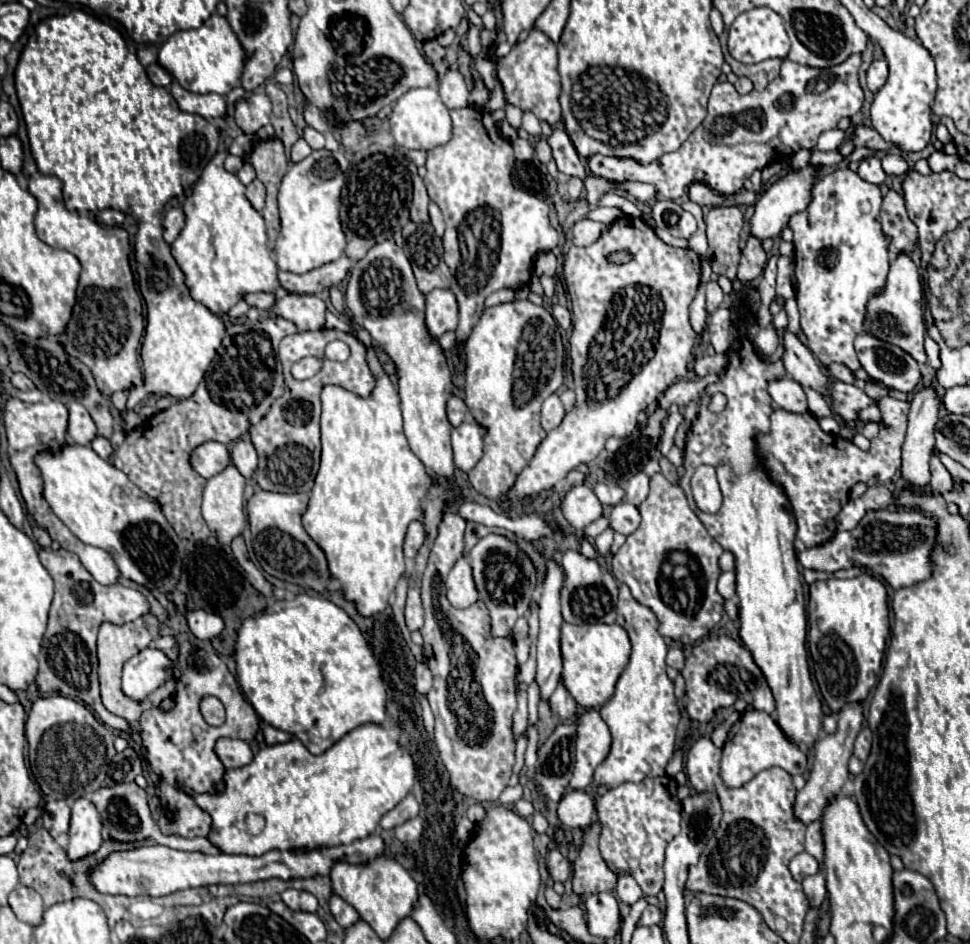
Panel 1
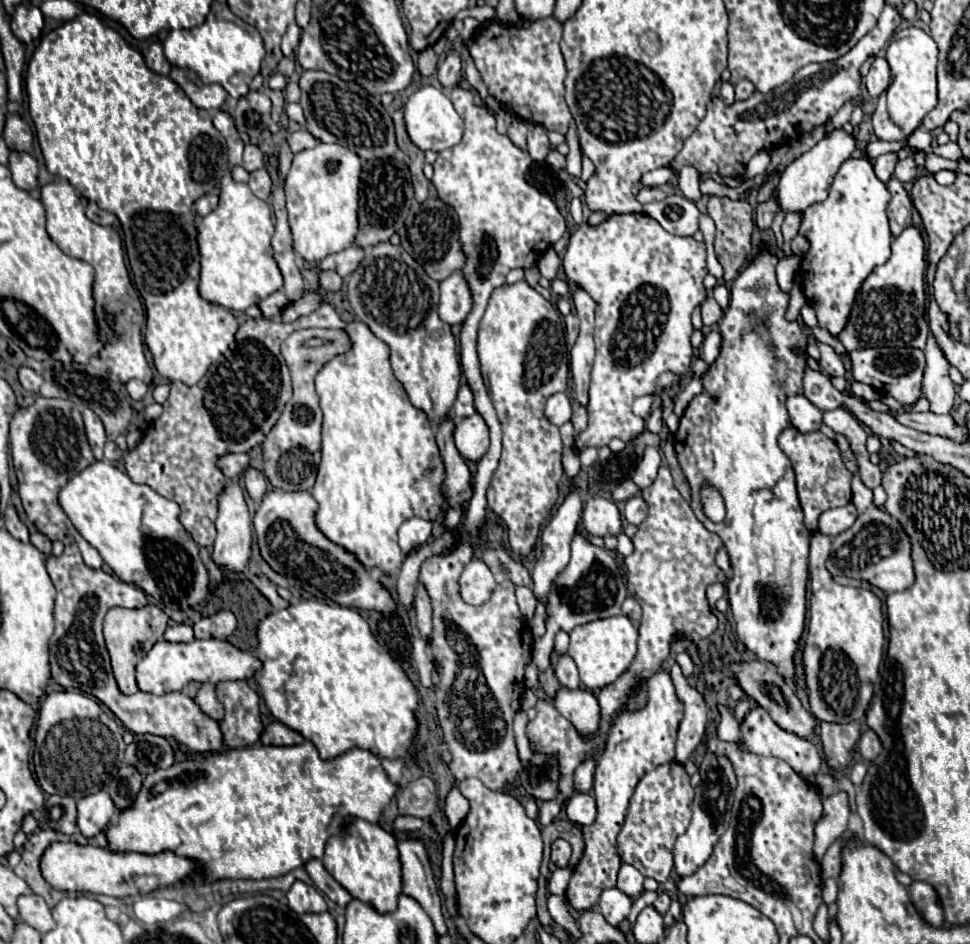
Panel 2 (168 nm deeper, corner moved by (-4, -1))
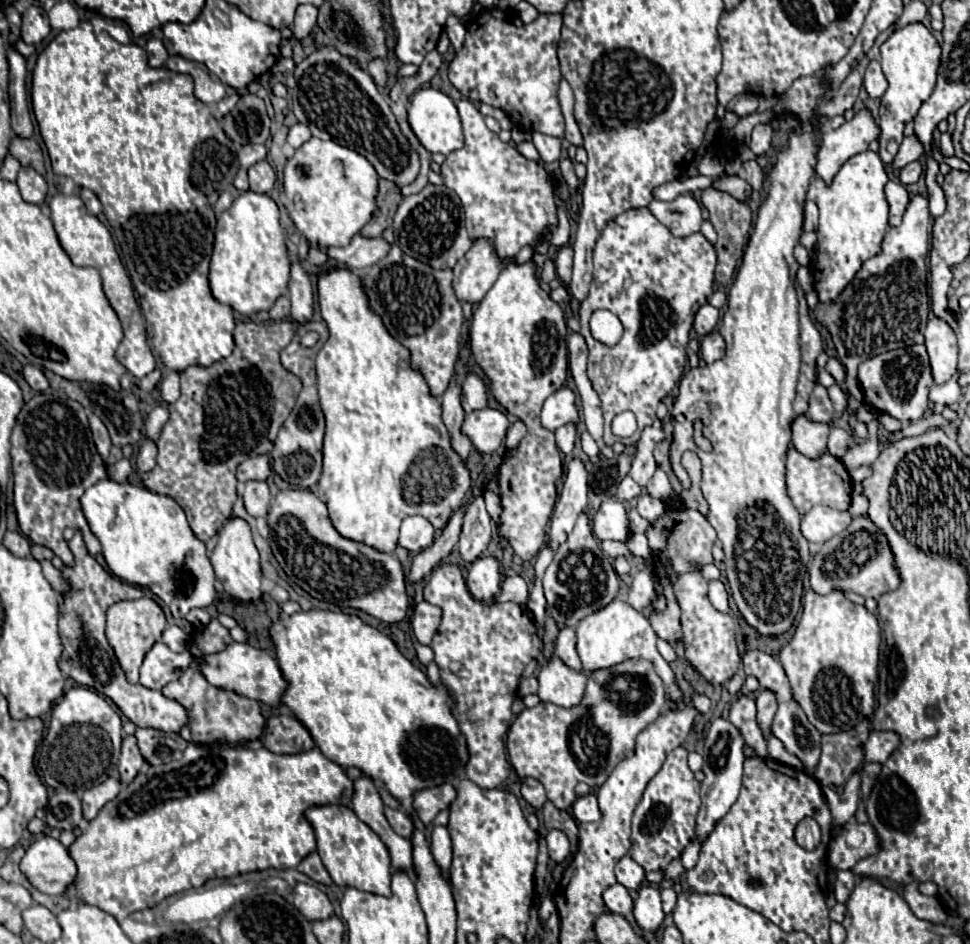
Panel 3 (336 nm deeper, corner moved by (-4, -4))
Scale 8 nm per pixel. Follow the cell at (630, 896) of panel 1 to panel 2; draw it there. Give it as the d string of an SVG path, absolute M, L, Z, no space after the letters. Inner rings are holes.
M622 864L620 866L620 872L618 872L618 888L628 894L632 900L638 898L644 888L642 888L642 882L644 882L644 876L630 864Z

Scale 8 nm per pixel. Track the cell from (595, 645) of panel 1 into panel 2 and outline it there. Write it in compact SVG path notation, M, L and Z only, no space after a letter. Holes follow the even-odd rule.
M610 616L602 620L594 620L588 624L580 624L570 632L570 648L568 654L574 658L582 686L588 690L600 690L602 686L614 682L632 662L636 654L636 640L638 640L638 628L628 616Z

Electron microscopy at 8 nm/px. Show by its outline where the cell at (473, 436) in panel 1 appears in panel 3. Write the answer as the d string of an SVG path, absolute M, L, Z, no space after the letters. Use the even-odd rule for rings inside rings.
M486 407L466 415L462 433L480 453L494 453L504 443L508 425L508 417L502 411Z

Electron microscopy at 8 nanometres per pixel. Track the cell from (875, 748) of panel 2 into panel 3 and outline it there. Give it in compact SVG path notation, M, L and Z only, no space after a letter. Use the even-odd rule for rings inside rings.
M872 731L868 741L864 743L864 759L870 763L884 763L890 753L898 747L900 739L890 731Z

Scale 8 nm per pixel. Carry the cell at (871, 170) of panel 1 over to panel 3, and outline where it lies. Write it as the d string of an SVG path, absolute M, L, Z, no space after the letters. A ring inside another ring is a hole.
M904 137L904 141L902 141L902 145L900 145L900 149L898 149L898 153L896 153L896 157L894 157L894 161L892 161L890 167L894 171L898 171L904 165L920 159L922 155L924 155L924 149L922 149L920 141L916 137Z

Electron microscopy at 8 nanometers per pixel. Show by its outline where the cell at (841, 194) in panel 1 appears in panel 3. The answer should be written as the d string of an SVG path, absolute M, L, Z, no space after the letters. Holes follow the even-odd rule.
M862 151L850 157L834 181L826 187L820 179L814 179L808 189L808 199L812 199L820 209L820 221L816 229L818 243L814 247L814 263L810 265L814 277L814 291L820 303L832 303L838 299L842 289L854 279L854 273L882 251L882 237L888 225L888 201L884 195L884 185L888 175L878 153Z

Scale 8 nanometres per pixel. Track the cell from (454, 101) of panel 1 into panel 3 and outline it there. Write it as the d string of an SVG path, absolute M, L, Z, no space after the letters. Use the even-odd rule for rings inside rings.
M450 17L448 23L446 23L446 31L448 31L448 39L452 43L452 49L454 51L462 49L462 41L464 41L464 35L466 35L464 25L460 25L460 21L456 17Z

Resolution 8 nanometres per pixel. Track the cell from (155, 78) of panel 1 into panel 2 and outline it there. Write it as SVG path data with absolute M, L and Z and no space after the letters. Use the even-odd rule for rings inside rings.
M160 42L150 44L150 48L144 54L144 58L146 58L146 64L148 64L150 70L154 70L154 72L158 72L162 76L168 76L170 74L170 62L166 60L166 56L162 52L162 44Z

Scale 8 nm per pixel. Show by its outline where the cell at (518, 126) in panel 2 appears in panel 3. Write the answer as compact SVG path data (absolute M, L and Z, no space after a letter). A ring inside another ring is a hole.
M522 141L522 143L516 143L516 149L518 149L518 153L520 153L520 155L524 155L526 159L540 161L538 151L536 151L536 147L534 147L534 143L532 143L532 141Z

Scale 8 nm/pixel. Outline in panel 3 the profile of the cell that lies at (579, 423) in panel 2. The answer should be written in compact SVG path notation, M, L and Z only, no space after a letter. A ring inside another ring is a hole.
M582 429L582 433L580 433L580 443L582 443L582 449L584 449L584 453L588 457L594 457L594 455L600 453L598 447L596 447L596 443L594 443L594 439L590 437L590 433L586 429Z

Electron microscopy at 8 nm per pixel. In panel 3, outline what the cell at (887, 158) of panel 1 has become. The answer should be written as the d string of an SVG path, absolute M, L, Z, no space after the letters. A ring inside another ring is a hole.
M912 161L912 163L908 163L906 167L900 169L900 181L902 181L904 185L916 183L916 181L920 179L920 175L922 175L922 165L920 165L918 161Z

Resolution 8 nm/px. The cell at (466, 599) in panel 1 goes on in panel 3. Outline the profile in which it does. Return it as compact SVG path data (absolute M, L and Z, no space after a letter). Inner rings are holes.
M492 557L476 559L468 569L468 591L476 601L492 603L500 591L500 563Z

